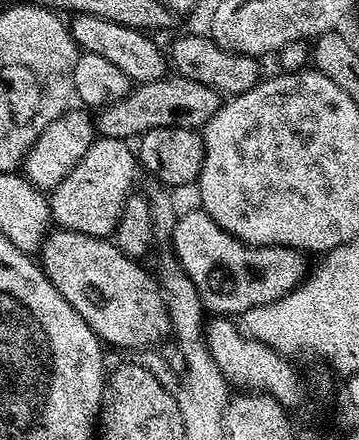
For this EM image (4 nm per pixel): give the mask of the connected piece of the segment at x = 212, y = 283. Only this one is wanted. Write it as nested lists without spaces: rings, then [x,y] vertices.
[[[201,209],[183,212],[177,218],[170,247],[194,283],[205,310],[217,316],[236,317],[246,310],[276,302],[296,289],[308,273],[307,258],[300,250],[277,245],[246,246],[218,227]]]

